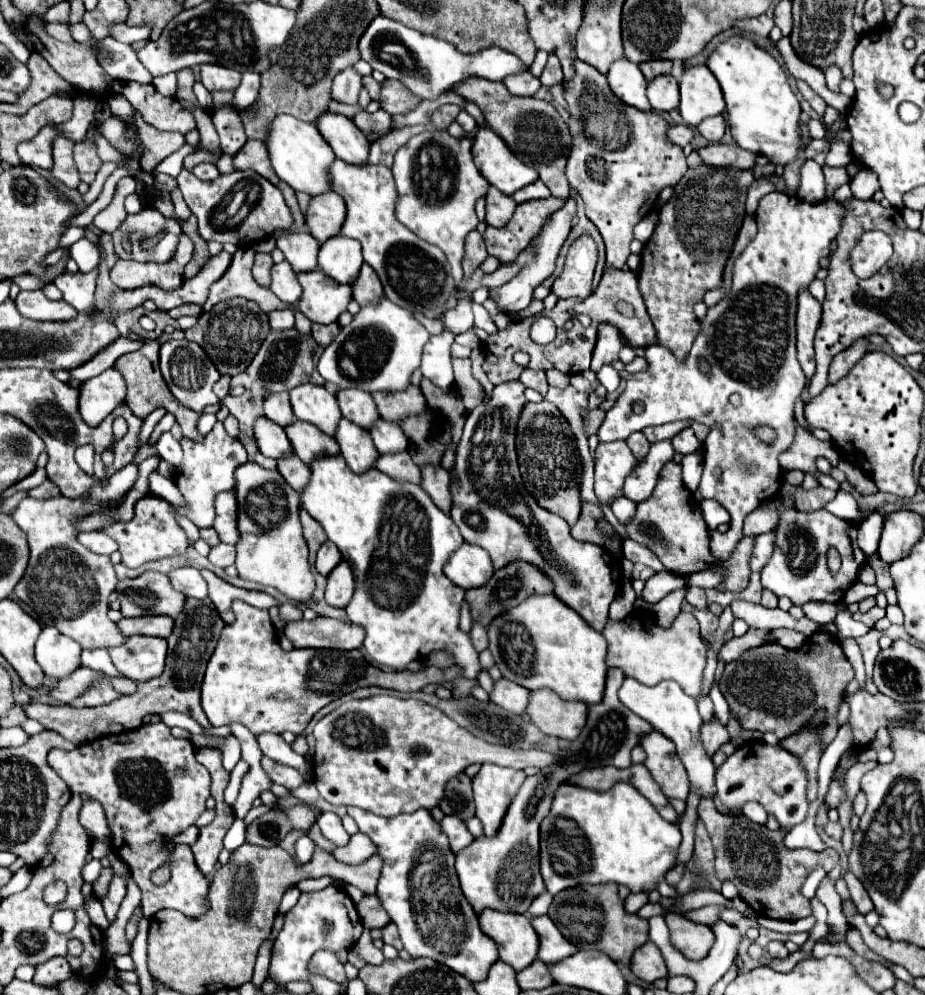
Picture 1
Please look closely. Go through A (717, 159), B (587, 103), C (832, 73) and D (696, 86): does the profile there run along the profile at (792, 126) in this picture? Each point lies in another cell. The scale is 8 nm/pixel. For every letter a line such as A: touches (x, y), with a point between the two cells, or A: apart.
A: touches (744, 149)
B: apart
C: apart
D: touches (718, 84)

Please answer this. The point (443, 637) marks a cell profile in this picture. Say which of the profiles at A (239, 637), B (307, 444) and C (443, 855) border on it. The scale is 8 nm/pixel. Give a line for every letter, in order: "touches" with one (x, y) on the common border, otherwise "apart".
A: touches (378, 664)
B: touches (324, 456)
C: apart

